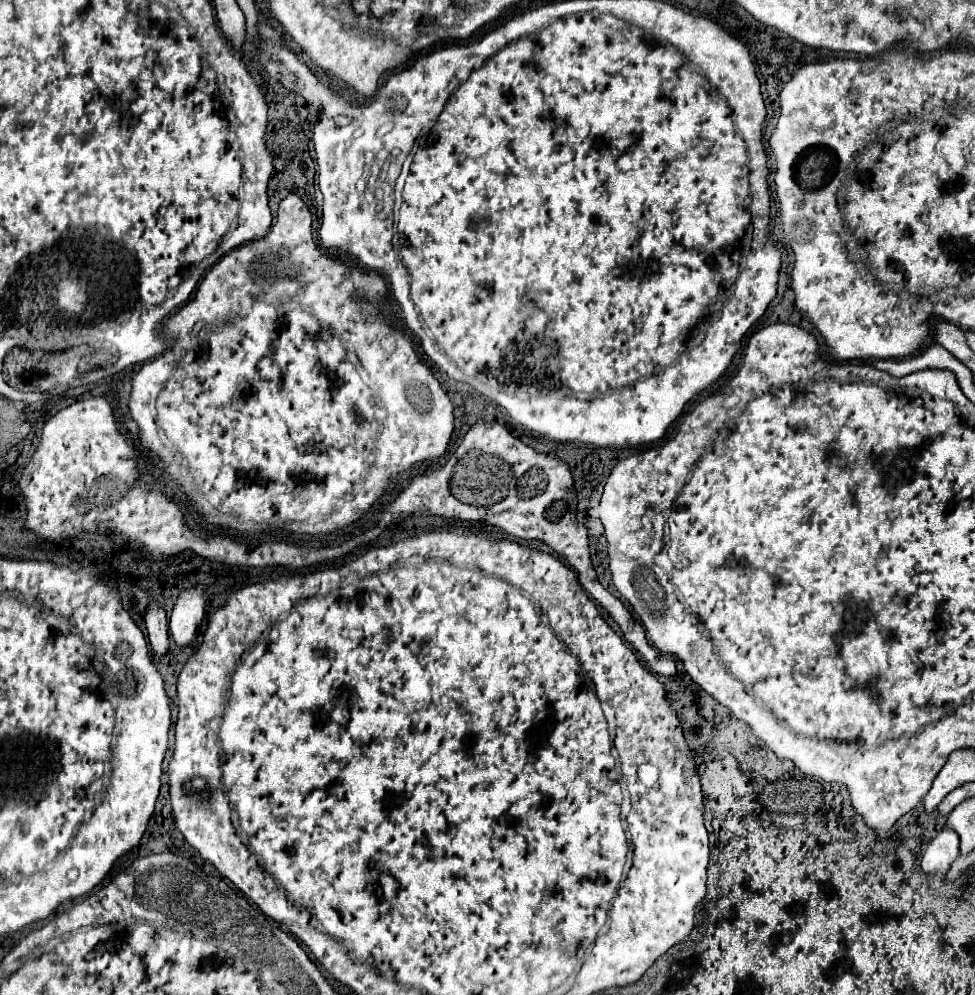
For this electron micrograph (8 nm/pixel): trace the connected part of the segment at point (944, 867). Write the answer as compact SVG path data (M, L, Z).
M944 826L936 834L936 838L928 842L920 866L926 874L946 874L956 854L958 854L958 834L952 828Z

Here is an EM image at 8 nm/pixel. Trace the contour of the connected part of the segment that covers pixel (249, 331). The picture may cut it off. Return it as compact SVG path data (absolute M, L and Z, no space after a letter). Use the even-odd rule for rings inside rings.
M288 194L280 202L278 218L272 224L272 228L268 230L268 234L260 240L246 242L246 244L234 248L232 252L228 252L204 276L197 287L195 298L178 308L176 314L173 312L164 321L162 332L170 334L172 343L159 357L145 362L140 372L132 380L130 412L140 426L142 446L145 450L154 452L153 454L159 459L160 468L168 472L182 486L186 496L194 502L196 510L210 524L218 524L222 528L243 532L262 532L263 528L272 530L280 528L305 534L326 534L338 526L350 524L378 500L382 490L388 488L388 480L396 472L402 472L416 462L424 462L428 458L442 456L450 442L450 434L454 430L452 402L446 396L448 392L441 384L442 378L449 376L442 371L432 371L439 368L422 350L420 338L414 336L405 326L404 331L396 327L395 322L399 319L398 304L391 300L388 286L382 276L366 274L356 268L348 268L346 264L336 262L330 256L326 256L312 236L310 210L296 194ZM386 299L390 303L391 311L383 308ZM202 328L216 328L216 330L212 330L212 334L202 334ZM160 430L164 430L164 434L168 434L168 448L166 448L166 438L158 436L158 434L162 434Z

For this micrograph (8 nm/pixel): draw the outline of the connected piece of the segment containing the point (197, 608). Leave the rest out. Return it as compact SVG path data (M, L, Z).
M196 584L192 588L186 588L178 594L174 602L174 610L170 614L170 634L176 640L178 646L188 646L194 636L196 628L200 626L204 618L204 586Z

